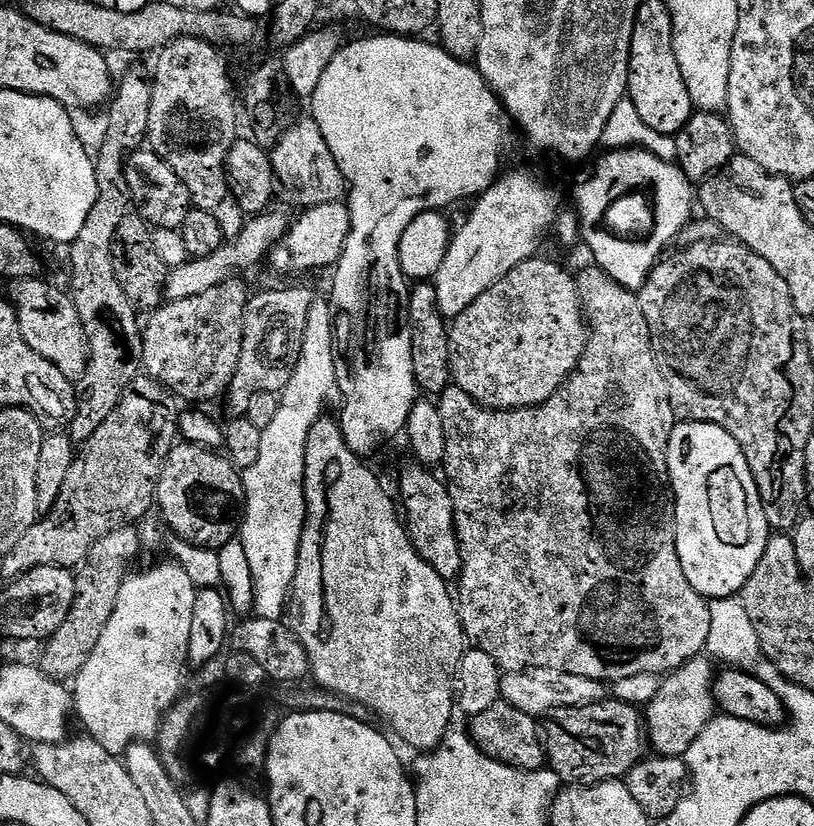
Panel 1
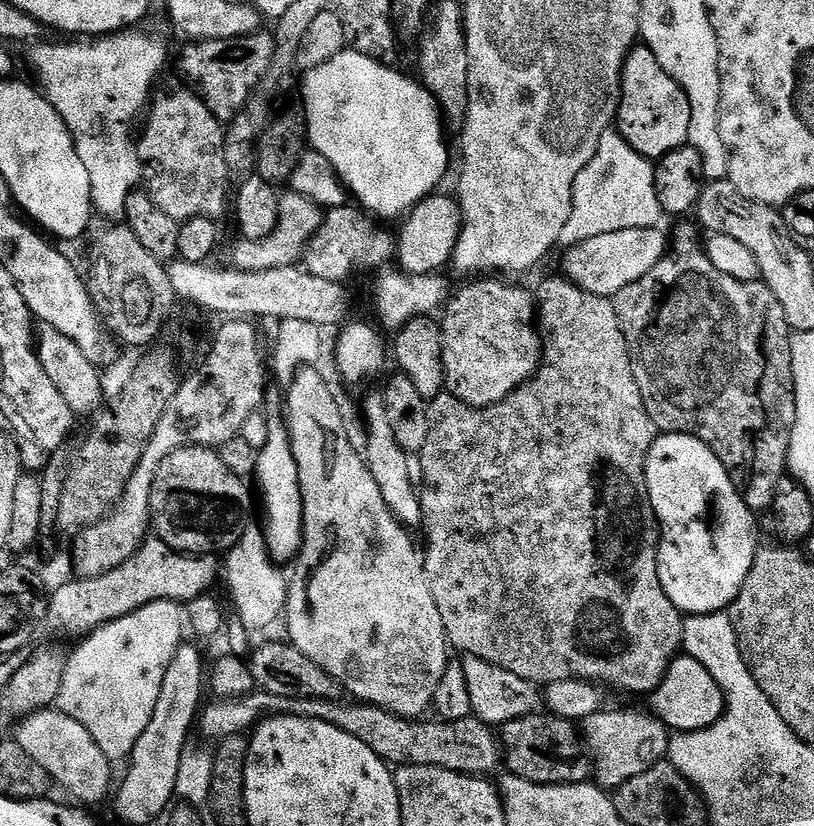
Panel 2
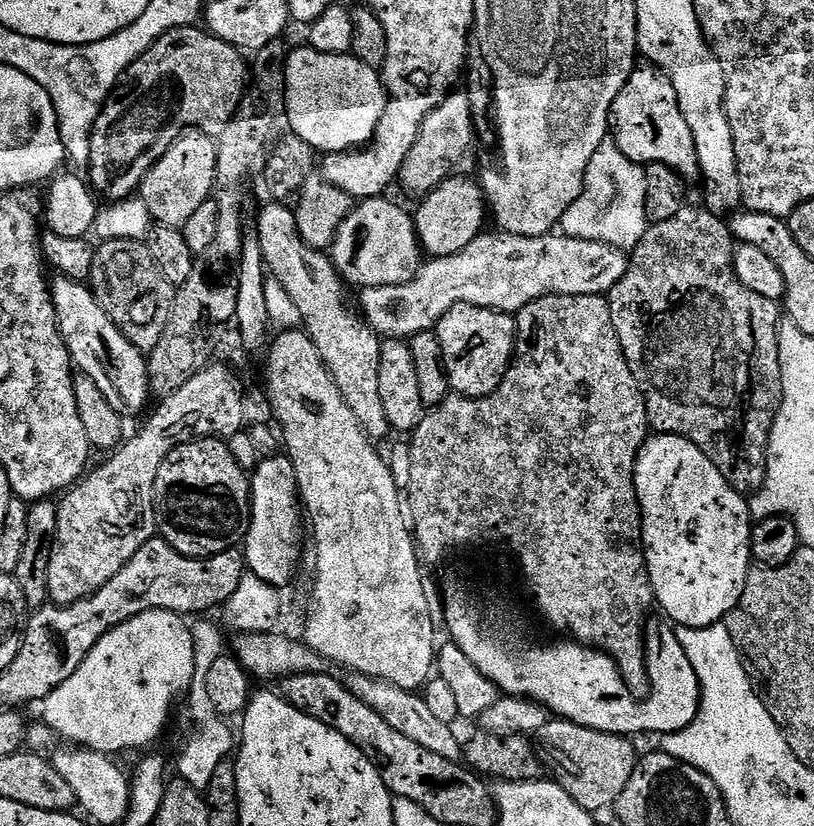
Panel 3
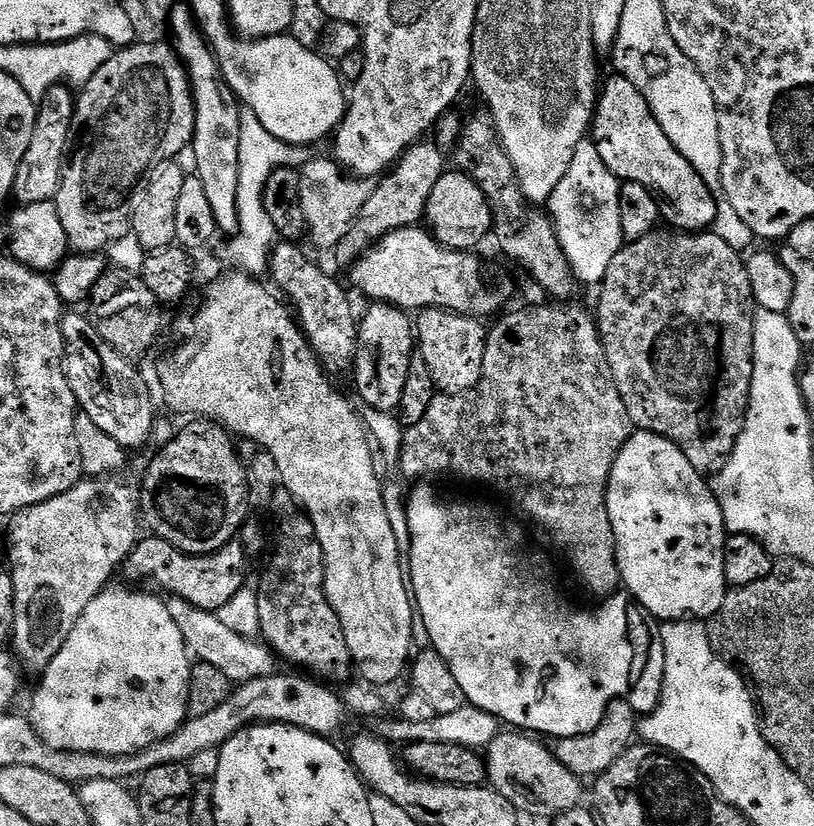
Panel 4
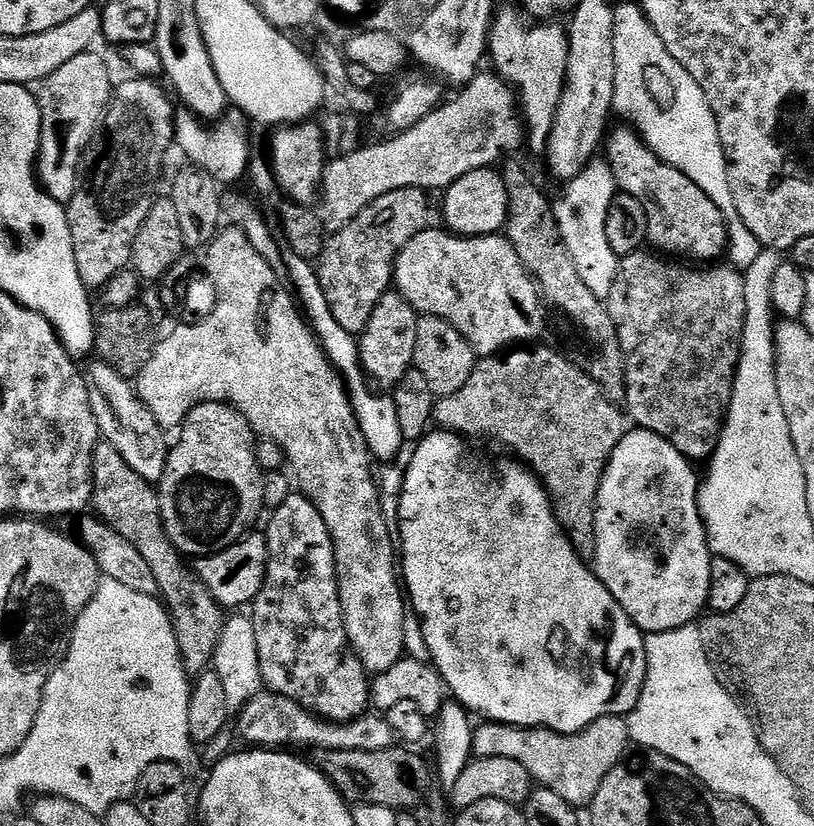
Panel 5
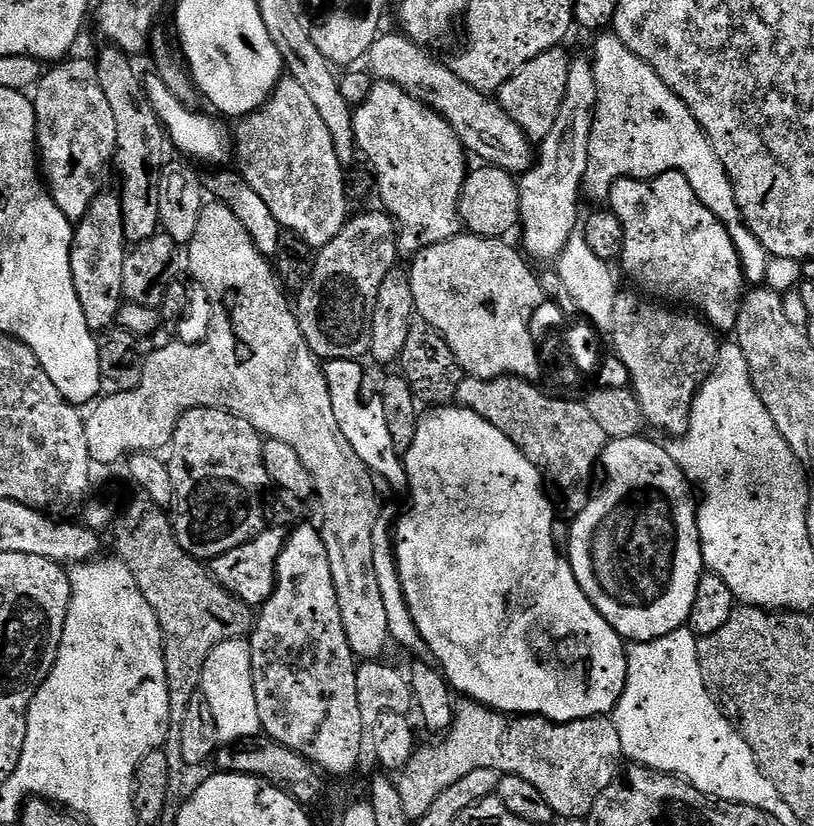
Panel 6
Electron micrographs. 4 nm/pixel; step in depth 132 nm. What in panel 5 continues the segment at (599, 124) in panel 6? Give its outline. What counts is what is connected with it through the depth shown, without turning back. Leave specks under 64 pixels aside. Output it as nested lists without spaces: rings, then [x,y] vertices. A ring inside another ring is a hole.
[[[617,3],[614,8],[614,102],[612,106],[615,115],[617,117],[620,115],[621,118],[624,119],[621,121],[627,122],[635,129],[640,139],[647,144],[648,149],[651,150],[659,160],[665,160],[670,166],[682,170],[682,174],[686,174],[686,178],[690,178],[690,182],[694,182],[694,186],[698,186],[702,190],[702,194],[706,194],[706,198],[710,198],[710,202],[714,202],[714,206],[718,206],[718,210],[722,210],[722,218],[728,227],[727,259],[731,262],[731,265],[737,269],[746,270],[749,268],[749,266],[753,264],[754,258],[758,258],[758,254],[762,250],[762,245],[758,242],[758,238],[754,238],[754,234],[750,234],[746,222],[742,222],[742,218],[738,214],[738,206],[734,206],[734,194],[728,181],[728,159],[724,157],[724,147],[722,146],[722,138],[718,134],[718,122],[716,121],[714,110],[710,110],[710,102],[706,102],[706,94],[702,94],[702,86],[698,86],[698,82],[694,82],[694,78],[690,78],[687,70],[676,61],[674,54],[670,54],[670,50],[666,50],[662,38],[658,38],[654,26],[646,18],[644,9],[639,3],[620,5]]]

